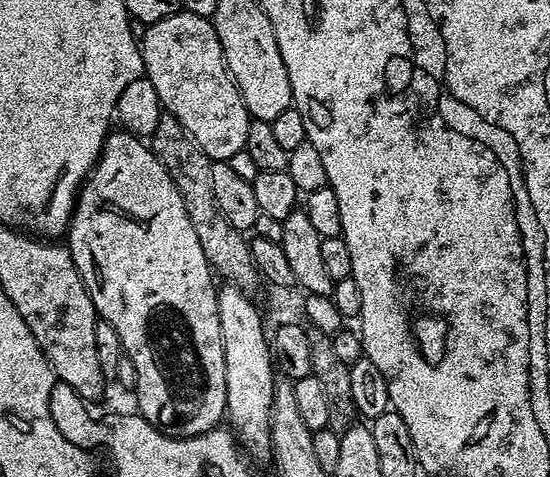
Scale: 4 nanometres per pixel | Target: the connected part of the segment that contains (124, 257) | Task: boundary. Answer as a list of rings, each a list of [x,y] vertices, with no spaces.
[[[115,129],[108,134],[104,143],[104,153],[100,156],[93,176],[82,188],[79,206],[69,224],[70,235],[69,257],[77,265],[79,275],[83,278],[85,289],[95,306],[96,316],[109,321],[109,325],[117,329],[123,350],[133,361],[135,370],[133,394],[139,402],[138,414],[148,419],[158,431],[163,431],[174,439],[192,439],[195,435],[204,435],[207,431],[216,430],[224,422],[227,410],[227,382],[225,381],[227,366],[225,365],[225,349],[221,341],[217,279],[211,270],[211,262],[205,257],[205,249],[201,249],[201,241],[197,241],[197,229],[193,229],[193,221],[189,221],[189,213],[185,213],[185,201],[181,193],[173,185],[165,165],[161,165],[161,161],[151,152],[150,146],[140,136],[124,129]]]

